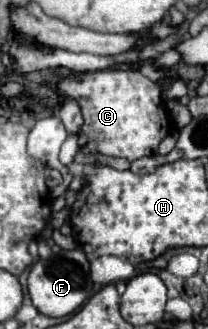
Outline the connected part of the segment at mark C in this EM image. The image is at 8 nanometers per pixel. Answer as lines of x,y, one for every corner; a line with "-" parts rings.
100,70
86,72
82,78
74,74
62,78
56,84
60,104
66,98
74,98
80,104
84,124
80,128
80,152
84,154
104,154
118,156
130,162
152,156
158,150
162,138
172,130
166,108
156,106
156,82
148,80
140,72
120,72
120,70

